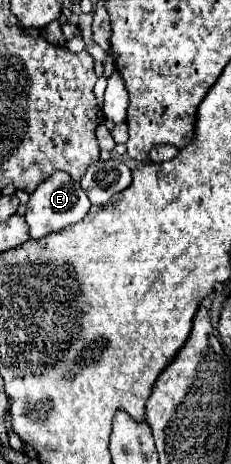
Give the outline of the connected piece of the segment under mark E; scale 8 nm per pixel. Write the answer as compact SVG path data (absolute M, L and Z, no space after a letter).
M54 173L50 175L42 185L38 185L38 189L30 195L28 207L26 207L26 223L30 227L30 237L32 239L42 239L44 235L52 233L52 231L60 231L64 227L70 227L72 223L80 221L90 209L90 201L84 193L84 189L80 187L78 181L74 181L68 173Z

